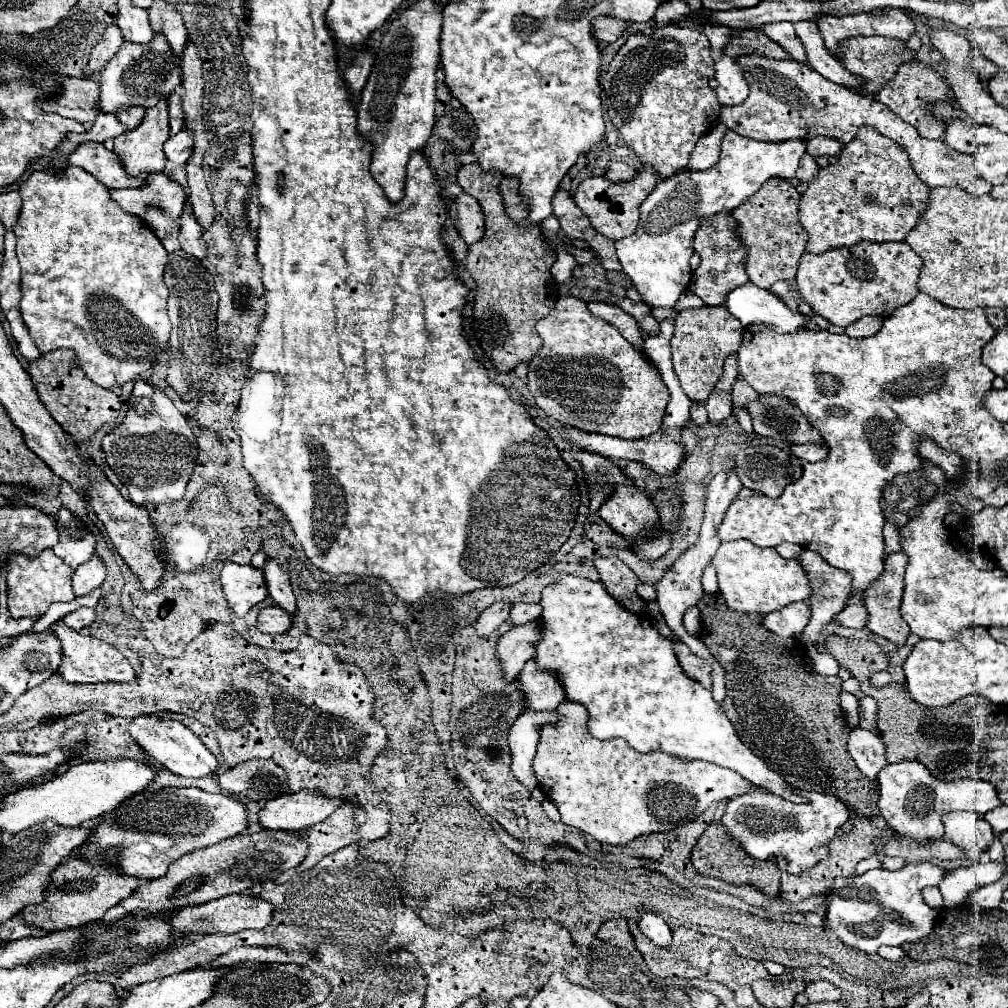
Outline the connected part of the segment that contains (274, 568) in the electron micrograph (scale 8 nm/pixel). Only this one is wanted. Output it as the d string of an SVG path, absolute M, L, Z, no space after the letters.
M268 560L264 566L264 578L266 578L266 586L270 596L274 598L276 604L284 604L284 610L294 616L296 614L296 602L294 602L294 594L290 588L290 580L286 576L286 572L278 566L276 560Z

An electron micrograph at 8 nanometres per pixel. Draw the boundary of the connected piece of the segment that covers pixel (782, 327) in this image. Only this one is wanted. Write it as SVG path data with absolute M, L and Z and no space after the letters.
M752 282L728 292L724 306L742 322L742 326L764 324L778 334L806 328L802 314L792 312L778 296L754 286Z

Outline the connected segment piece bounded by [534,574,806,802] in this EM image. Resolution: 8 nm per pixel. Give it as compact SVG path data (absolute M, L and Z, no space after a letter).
M562 574L556 582L542 590L542 638L534 644L534 662L538 670L554 674L566 694L566 700L578 702L588 712L588 732L598 740L624 738L628 746L642 754L666 752L680 760L708 760L718 766L730 768L744 776L748 782L774 792L792 802L806 802L802 796L792 794L776 772L772 772L764 760L756 758L750 748L736 736L734 726L724 716L718 702L714 702L710 690L704 690L696 680L688 678L674 654L674 642L662 636L654 626L650 614L634 614L614 600L602 582L590 582L570 574Z

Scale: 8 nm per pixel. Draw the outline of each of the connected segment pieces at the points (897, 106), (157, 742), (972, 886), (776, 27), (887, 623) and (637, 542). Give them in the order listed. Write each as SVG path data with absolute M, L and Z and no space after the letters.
M918 60L910 62L910 64L902 64L902 70L896 72L896 76L892 78L892 82L888 82L874 98L882 104L886 104L896 116L900 116L904 122L912 124L920 136L924 138L938 138L938 140L944 140L944 134L946 134L946 126L934 118L928 110L930 102L938 100L938 98L946 98L948 94L948 86L942 82L942 76L932 68L932 66L926 66Z
M138 716L130 722L128 726L130 734L134 736L134 740L140 742L140 746L156 760L160 762L164 768L168 768L170 772L178 774L178 776L192 776L192 778L200 778L206 776L210 772L214 772L218 768L216 758L210 754L210 750L198 740L198 736L188 730L182 722L174 722L174 720L158 720L154 716Z
M972 862L970 866L958 866L954 870L948 870L948 874L944 876L946 880L938 884L938 890L944 898L944 906L956 908L966 904L966 900L978 886L994 884L1004 874L1006 866L1000 862Z
M776 22L776 24L764 24L762 32L766 36L770 36L770 40L782 44L784 48L788 48L790 56L798 62L806 62L806 52L802 52L802 44L798 44L798 38L794 36L794 28L790 22Z
M898 550L898 552L888 554L886 562L884 562L882 576L876 578L874 584L870 584L864 590L864 596L862 596L862 602L866 604L866 610L868 610L868 622L866 622L868 630L878 634L878 636L888 638L896 646L902 646L906 642L908 634L910 634L910 628L906 628L906 622L900 616L900 604L902 604L902 592L904 592L904 570L906 570L906 566L908 566L906 552Z
M620 486L616 488L614 496L610 498L610 502L606 502L602 508L600 508L600 518L616 532L620 534L622 538L630 540L632 542L632 550L636 552L636 556L642 556L642 560L646 562L656 562L660 560L668 550L670 550L670 534L664 532L660 528L660 522L658 522L658 514L654 512L654 508L650 506L648 502L648 496L644 494L642 488L638 486Z

